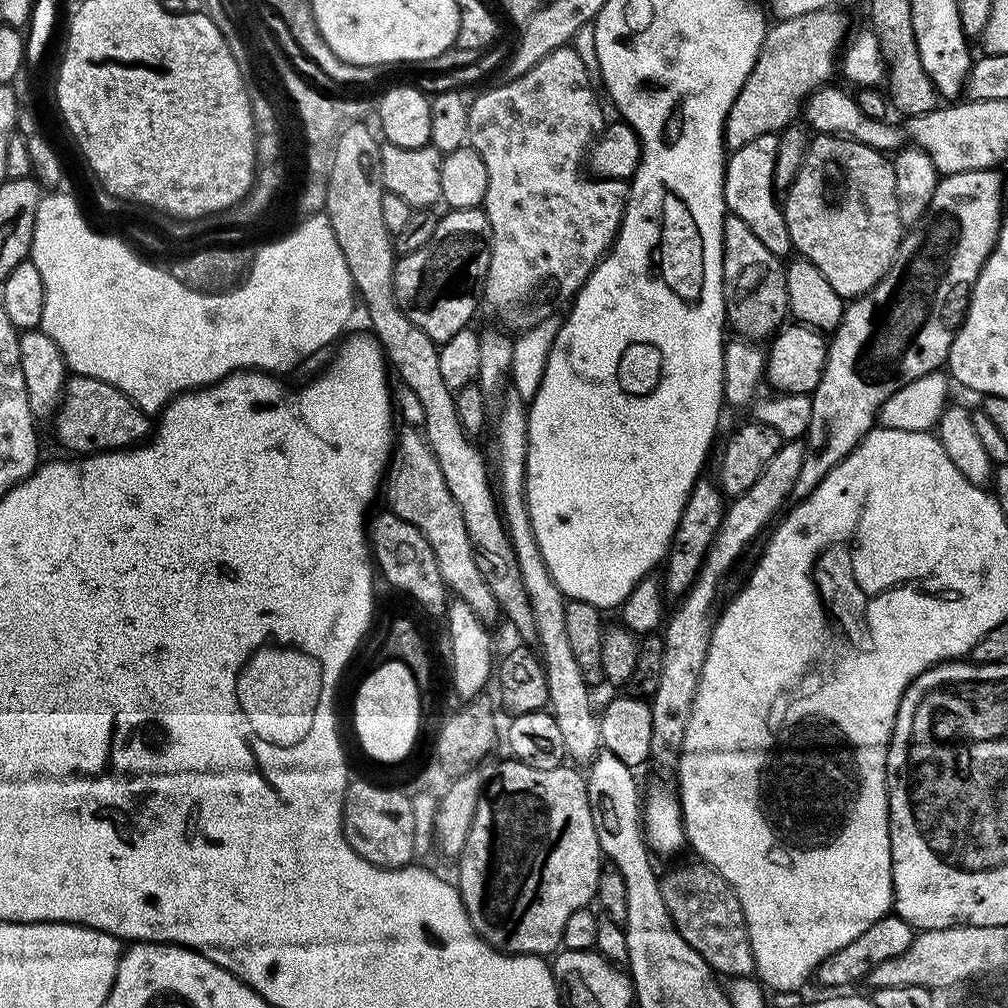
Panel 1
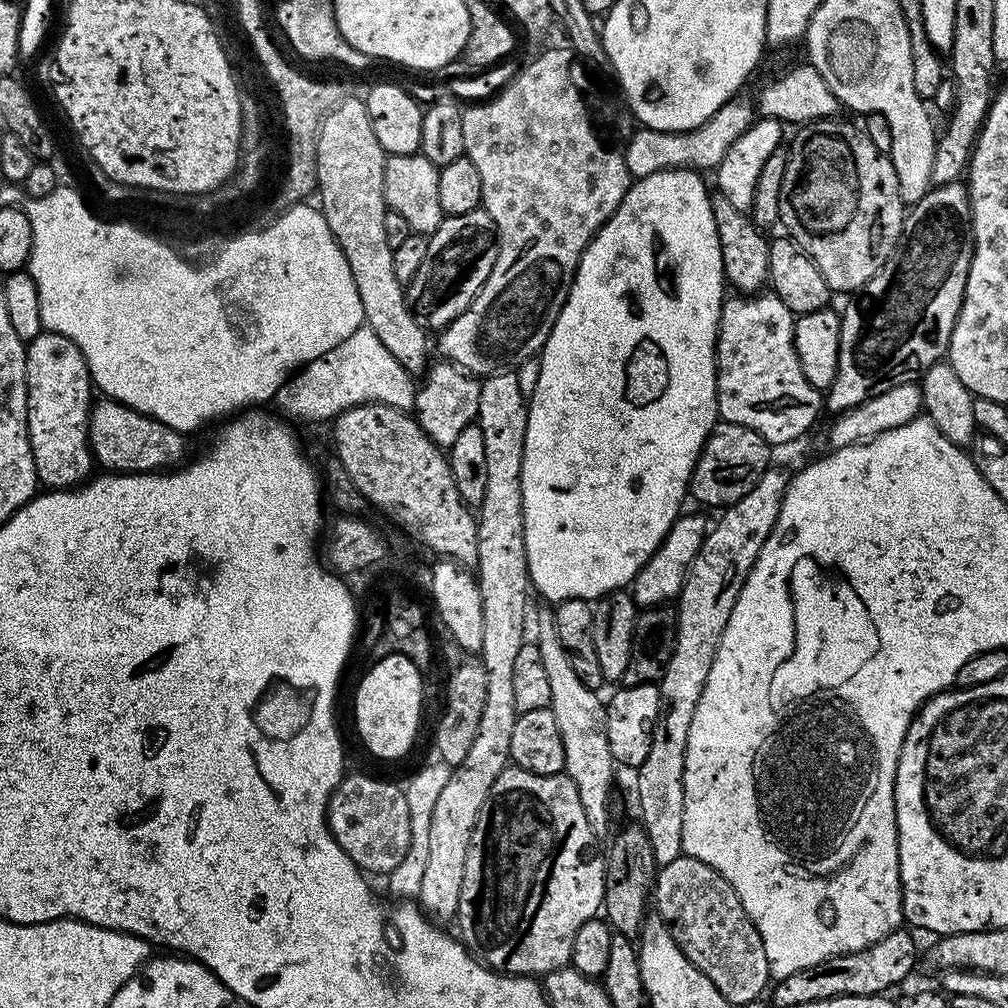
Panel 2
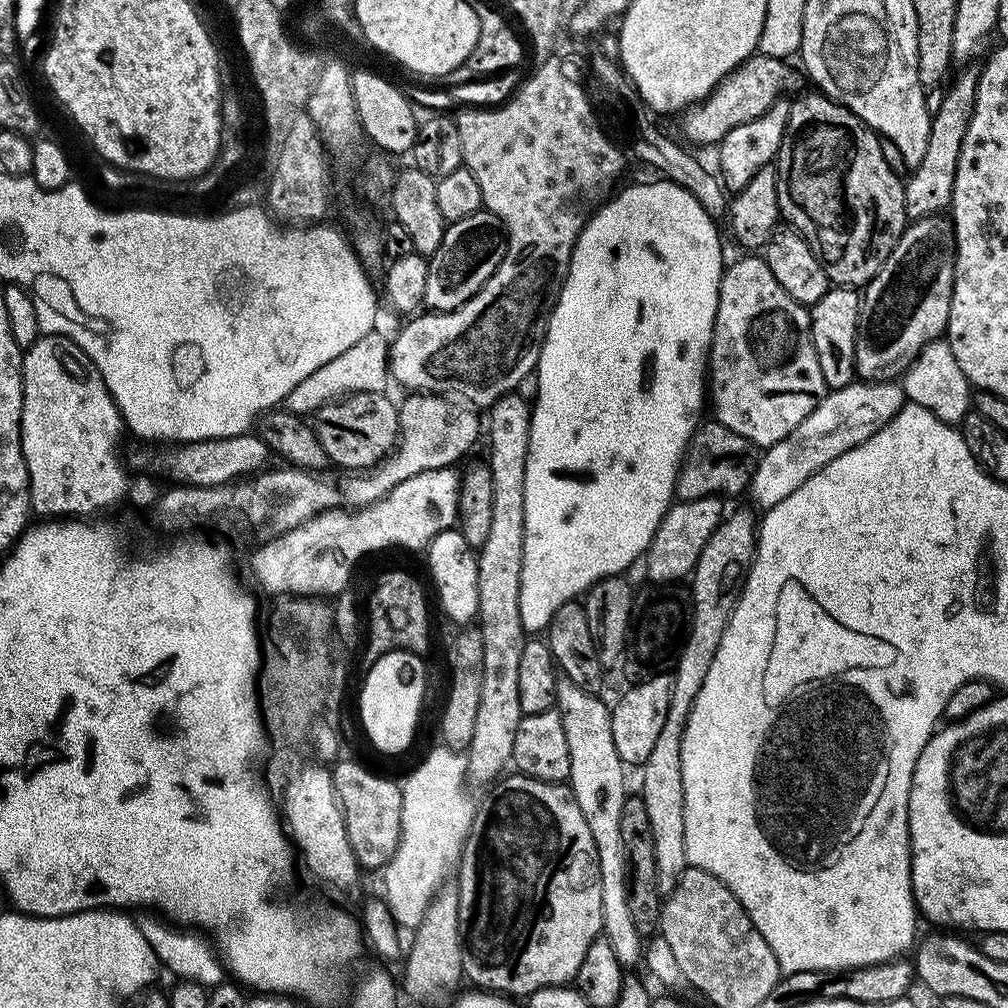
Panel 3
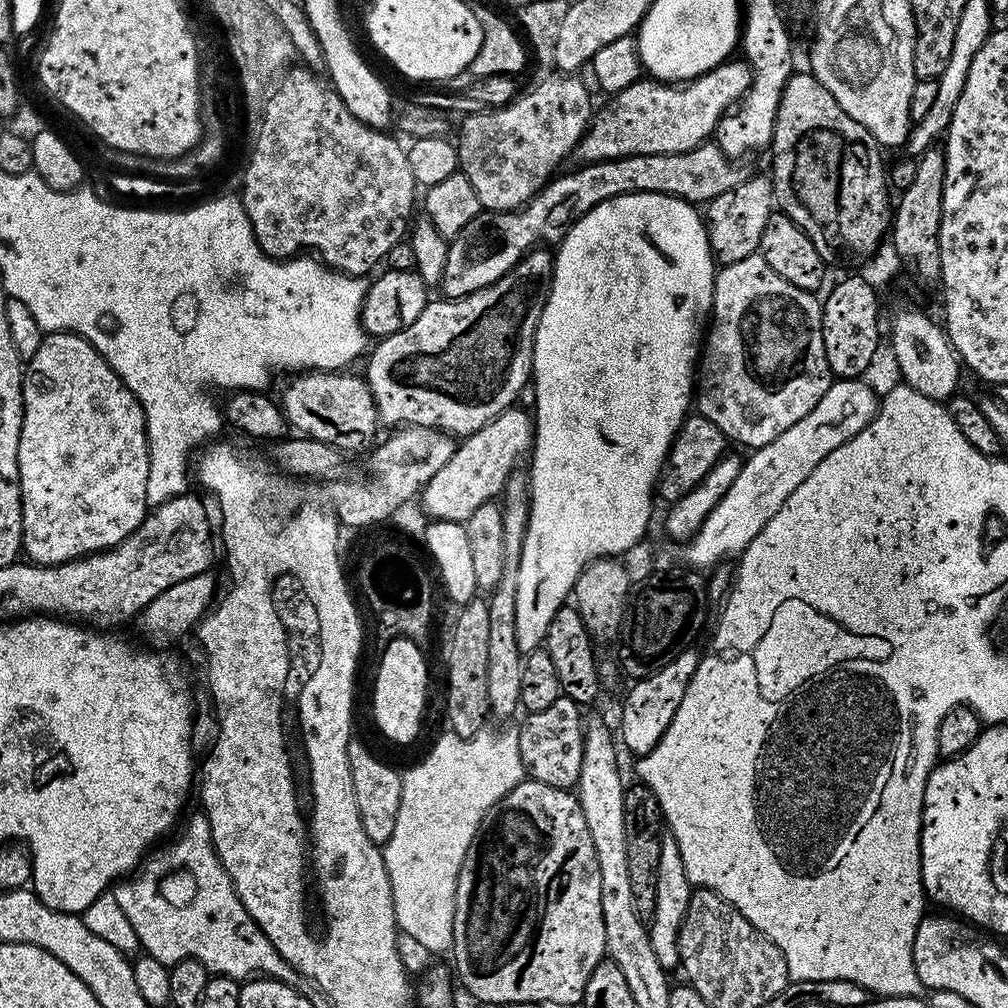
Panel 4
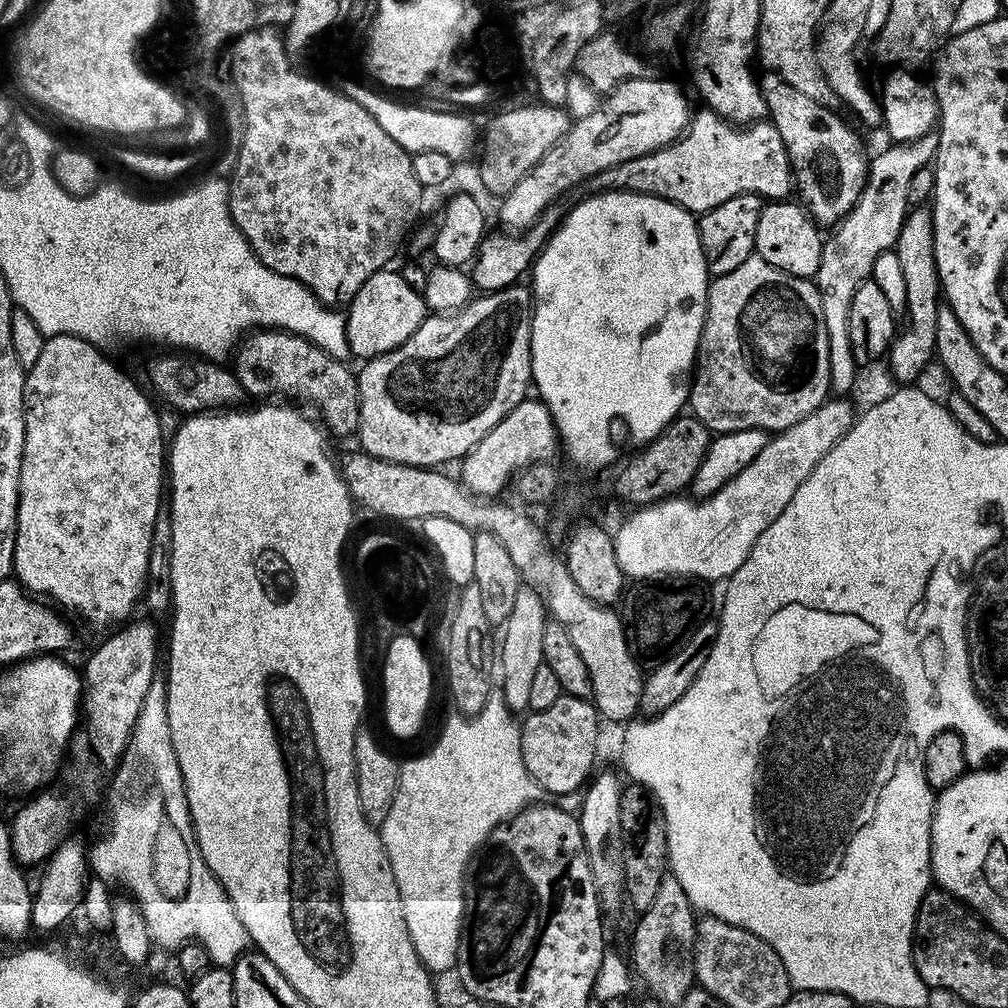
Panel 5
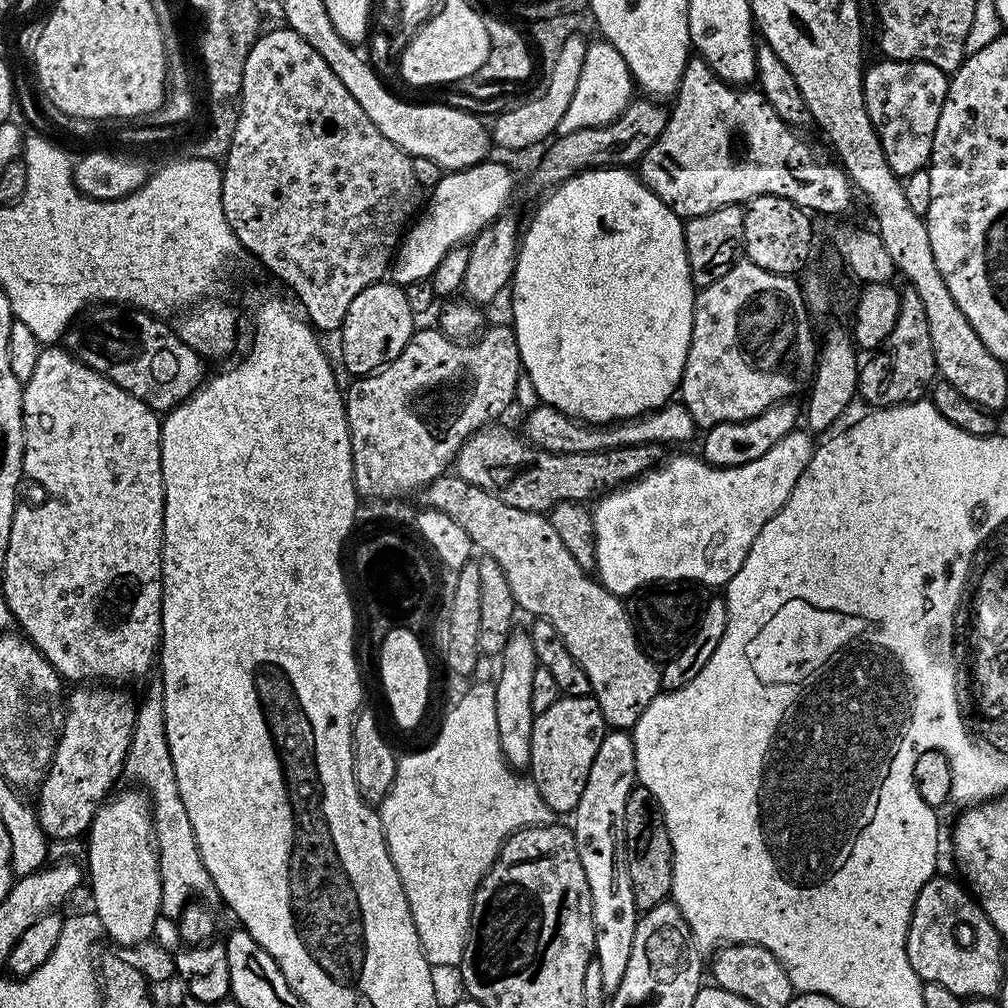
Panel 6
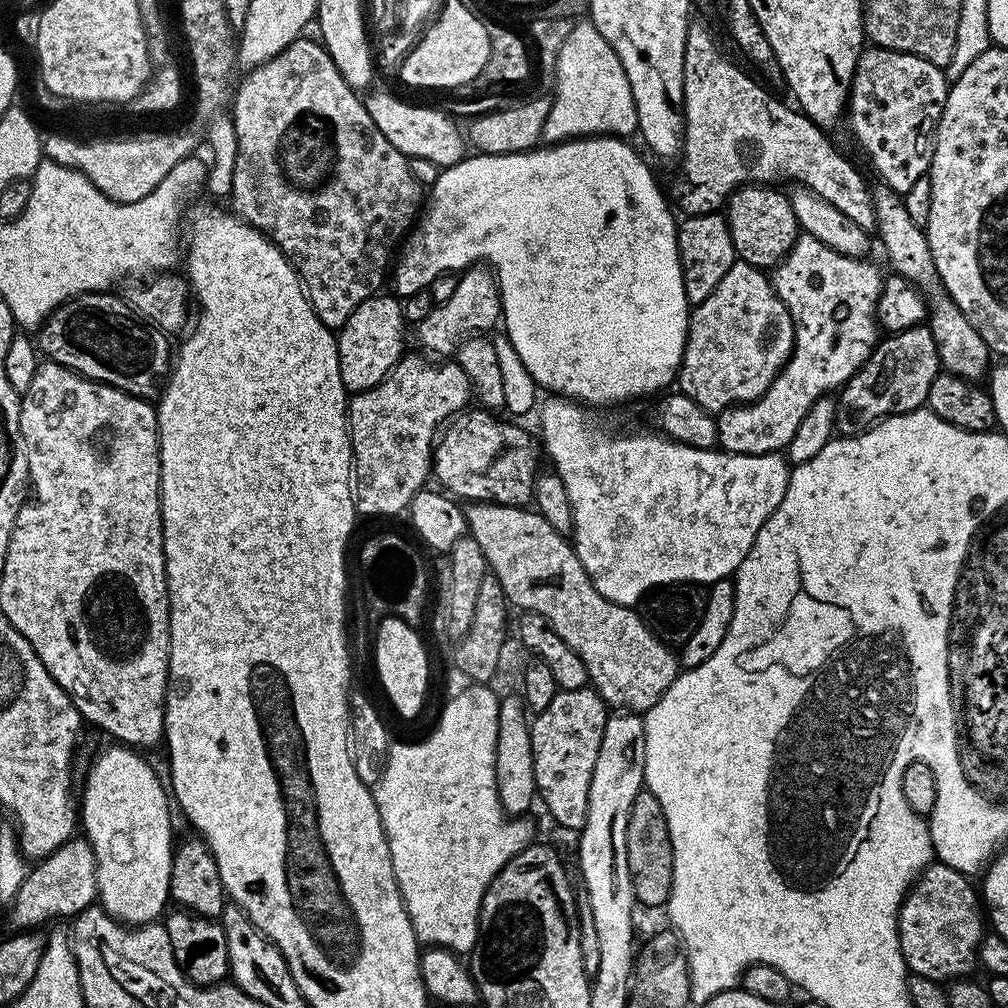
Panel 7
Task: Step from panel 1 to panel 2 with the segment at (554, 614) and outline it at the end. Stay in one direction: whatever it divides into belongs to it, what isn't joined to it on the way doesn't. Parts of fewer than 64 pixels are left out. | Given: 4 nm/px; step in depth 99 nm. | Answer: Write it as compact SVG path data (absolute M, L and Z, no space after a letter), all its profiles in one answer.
M551 611L537 614L534 642L538 650L542 650L542 667L550 682L551 710L558 722L558 734L562 734L562 746L566 746L564 772L578 790L582 810L586 810L586 822L590 822L590 830L594 830L597 837L607 837L608 799L612 796L612 768L614 769L610 742L606 738L608 709L605 701L596 697L599 696L597 689L586 687L582 678L574 674L574 666L570 666L570 658L558 638L556 621Z

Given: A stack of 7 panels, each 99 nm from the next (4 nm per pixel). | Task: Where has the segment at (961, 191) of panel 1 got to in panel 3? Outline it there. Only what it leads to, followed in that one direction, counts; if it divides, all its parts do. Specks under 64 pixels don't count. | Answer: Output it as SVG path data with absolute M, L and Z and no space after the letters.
M940 214L923 216L922 219L911 221L905 227L890 258L886 258L875 278L862 289L860 325L856 335L856 375L861 381L895 381L903 377L918 353L931 340L941 339L947 333L955 269L956 234L952 230L951 219Z

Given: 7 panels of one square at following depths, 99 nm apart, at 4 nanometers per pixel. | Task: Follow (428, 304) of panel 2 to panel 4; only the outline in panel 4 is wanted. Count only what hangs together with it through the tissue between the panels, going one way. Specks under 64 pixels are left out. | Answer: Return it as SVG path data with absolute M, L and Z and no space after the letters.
M714 142L699 144L694 150L682 154L646 154L623 156L617 160L599 160L580 166L577 172L557 174L528 201L527 205L511 212L481 211L454 239L448 241L446 270L439 287L445 297L460 300L494 282L498 282L528 252L537 246L556 246L572 226L594 206L610 198L635 192L653 192L677 196L700 206L718 198L742 179L742 172Z

